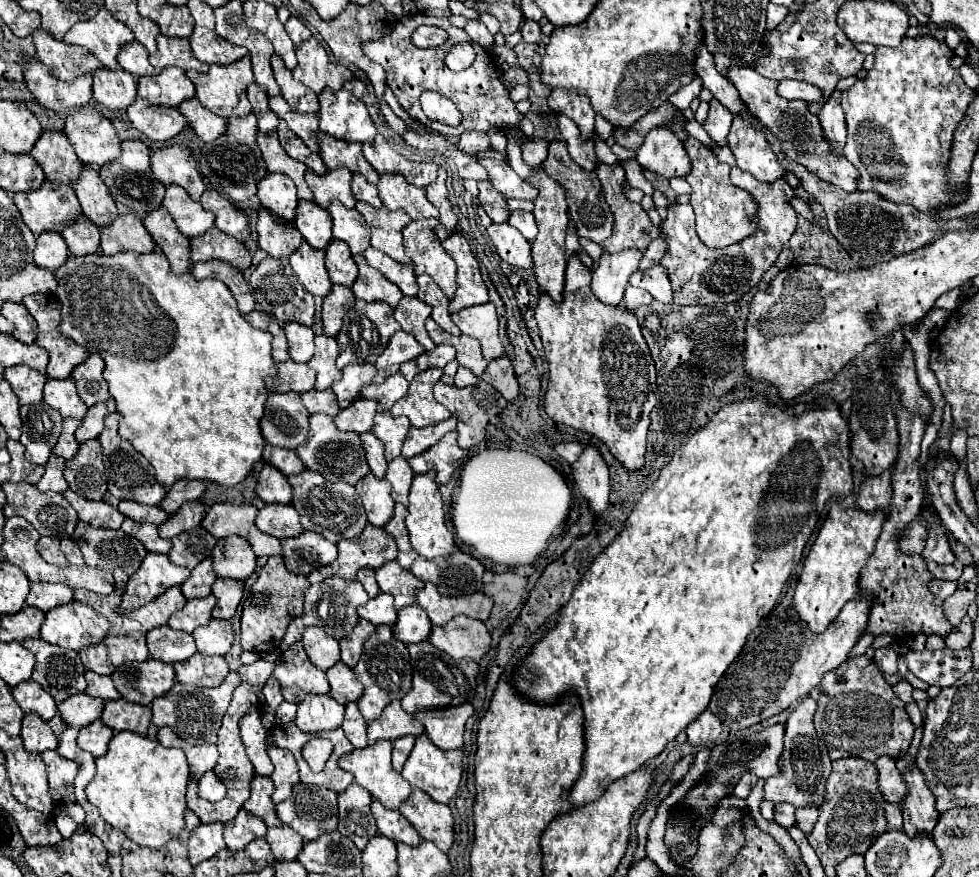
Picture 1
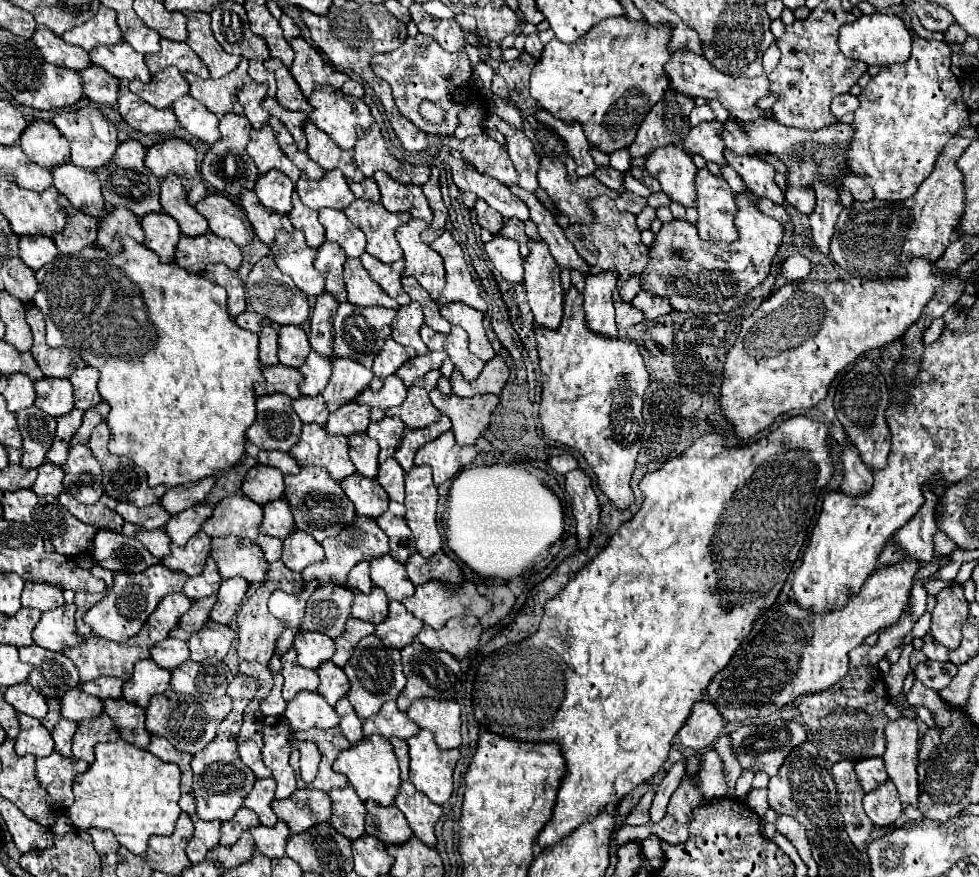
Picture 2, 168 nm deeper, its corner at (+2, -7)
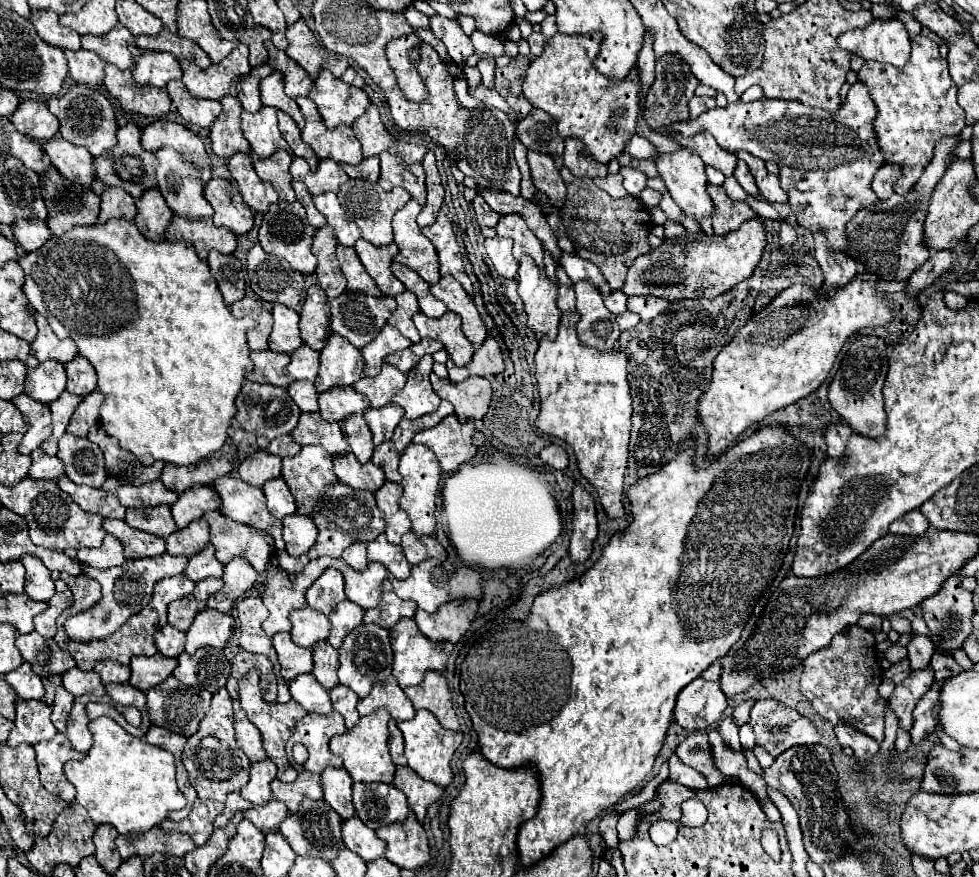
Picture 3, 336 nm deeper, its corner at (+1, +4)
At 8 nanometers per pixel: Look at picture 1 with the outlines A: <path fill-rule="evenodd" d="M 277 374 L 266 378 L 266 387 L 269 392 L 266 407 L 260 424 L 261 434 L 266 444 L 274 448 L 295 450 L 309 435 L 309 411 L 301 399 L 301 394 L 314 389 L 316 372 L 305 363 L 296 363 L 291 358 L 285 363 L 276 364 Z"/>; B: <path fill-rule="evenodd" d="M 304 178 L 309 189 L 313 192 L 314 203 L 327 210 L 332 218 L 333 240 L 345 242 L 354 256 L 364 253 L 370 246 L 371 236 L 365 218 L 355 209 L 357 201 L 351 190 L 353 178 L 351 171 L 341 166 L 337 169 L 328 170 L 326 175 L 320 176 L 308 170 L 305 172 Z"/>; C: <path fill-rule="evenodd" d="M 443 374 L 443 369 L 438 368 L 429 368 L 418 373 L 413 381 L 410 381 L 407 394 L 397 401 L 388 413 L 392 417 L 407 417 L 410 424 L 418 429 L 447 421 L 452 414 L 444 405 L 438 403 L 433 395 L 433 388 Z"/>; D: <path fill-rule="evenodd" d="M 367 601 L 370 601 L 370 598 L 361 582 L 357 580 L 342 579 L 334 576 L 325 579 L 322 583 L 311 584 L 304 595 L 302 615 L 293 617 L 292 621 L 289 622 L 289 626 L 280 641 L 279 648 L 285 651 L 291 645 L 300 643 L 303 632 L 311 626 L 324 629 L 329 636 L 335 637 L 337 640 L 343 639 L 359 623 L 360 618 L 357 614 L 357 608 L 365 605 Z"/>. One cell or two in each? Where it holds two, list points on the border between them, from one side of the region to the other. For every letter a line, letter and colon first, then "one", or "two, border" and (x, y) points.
A: two, border (269, 392), (293, 391), (300, 394)
B: two, border (354, 208), (349, 208), (341, 202), (334, 200), (326, 209)
C: one
D: one

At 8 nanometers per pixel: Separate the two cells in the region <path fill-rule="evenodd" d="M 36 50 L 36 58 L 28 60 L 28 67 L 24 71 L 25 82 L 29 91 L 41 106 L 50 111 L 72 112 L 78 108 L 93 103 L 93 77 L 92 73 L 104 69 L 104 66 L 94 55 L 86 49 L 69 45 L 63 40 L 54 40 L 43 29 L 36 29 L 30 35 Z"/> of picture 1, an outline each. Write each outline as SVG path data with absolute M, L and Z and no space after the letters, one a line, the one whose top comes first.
M43 29L30 35L36 50L36 59L51 72L51 76L63 82L73 82L81 75L92 74L104 66L86 49L54 40Z
M32 58L28 60L24 76L29 91L50 111L68 113L93 103L92 74L81 75L73 82L63 82L51 76L45 65Z

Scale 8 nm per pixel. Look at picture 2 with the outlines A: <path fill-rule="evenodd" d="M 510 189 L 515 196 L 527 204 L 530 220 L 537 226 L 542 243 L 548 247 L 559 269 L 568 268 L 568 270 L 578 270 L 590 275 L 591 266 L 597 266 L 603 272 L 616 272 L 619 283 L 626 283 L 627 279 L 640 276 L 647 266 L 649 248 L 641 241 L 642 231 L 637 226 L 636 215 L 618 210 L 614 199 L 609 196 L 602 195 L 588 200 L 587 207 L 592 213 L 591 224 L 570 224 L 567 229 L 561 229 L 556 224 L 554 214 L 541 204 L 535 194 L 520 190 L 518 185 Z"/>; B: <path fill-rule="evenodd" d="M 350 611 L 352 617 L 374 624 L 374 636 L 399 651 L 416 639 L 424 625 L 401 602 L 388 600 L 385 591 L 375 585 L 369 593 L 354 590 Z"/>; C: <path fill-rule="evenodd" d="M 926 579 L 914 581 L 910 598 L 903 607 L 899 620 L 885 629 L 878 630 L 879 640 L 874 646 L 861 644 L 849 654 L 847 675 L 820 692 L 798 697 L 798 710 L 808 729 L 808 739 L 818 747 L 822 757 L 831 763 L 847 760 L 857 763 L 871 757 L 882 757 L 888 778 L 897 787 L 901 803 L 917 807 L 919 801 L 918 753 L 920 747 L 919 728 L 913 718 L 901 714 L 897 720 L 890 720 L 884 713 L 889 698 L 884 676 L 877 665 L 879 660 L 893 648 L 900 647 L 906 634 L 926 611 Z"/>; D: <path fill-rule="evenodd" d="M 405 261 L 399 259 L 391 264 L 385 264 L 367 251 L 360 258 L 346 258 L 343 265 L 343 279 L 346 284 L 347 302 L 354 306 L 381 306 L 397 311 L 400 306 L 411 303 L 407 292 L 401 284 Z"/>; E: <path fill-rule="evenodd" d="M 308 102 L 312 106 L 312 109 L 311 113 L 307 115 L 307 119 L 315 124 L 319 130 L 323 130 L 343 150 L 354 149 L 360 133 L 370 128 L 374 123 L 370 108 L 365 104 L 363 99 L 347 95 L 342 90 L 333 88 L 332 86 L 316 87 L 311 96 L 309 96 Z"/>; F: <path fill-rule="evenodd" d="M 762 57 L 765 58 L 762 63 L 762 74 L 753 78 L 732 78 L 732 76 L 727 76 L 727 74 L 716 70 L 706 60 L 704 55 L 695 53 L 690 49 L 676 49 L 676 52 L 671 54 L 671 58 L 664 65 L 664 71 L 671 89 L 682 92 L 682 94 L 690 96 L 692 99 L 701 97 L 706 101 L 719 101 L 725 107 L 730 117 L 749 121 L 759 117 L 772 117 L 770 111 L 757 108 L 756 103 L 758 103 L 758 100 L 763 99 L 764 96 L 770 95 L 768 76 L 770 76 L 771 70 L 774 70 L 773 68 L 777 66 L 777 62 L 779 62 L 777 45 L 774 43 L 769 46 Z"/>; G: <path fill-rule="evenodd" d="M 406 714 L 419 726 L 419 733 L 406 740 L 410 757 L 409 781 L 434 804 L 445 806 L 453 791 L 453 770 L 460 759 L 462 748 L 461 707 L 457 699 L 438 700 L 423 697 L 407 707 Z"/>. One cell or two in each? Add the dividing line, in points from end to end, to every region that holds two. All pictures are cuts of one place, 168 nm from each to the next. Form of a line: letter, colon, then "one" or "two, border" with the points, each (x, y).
A: two, border (564, 229), (564, 237), (590, 267)
B: two, border (390, 601), (387, 604), (386, 616), (382, 621), (374, 625)
C: two, border (890, 720), (884, 726), (885, 748), (882, 757)
D: two, border (360, 258), (361, 266), (367, 274), (386, 294), (400, 305)
E: one
F: one
G: two, border (420, 729), (427, 729), (441, 748), (459, 749)

